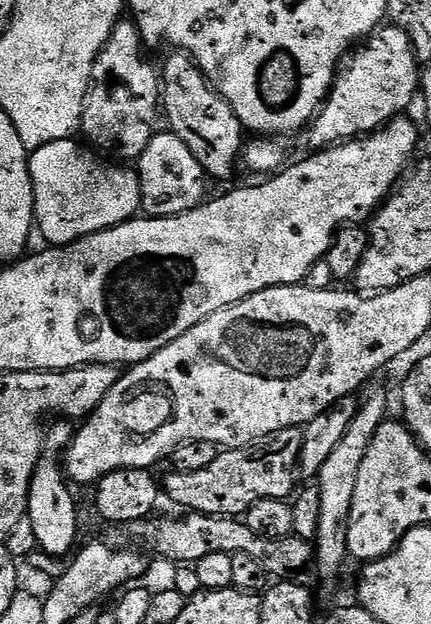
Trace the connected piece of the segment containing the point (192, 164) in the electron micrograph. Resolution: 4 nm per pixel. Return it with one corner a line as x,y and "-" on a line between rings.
169,131
155,132
148,147
144,147
136,162
136,180
142,196
141,212
148,217
171,217
184,211
192,211
203,204
207,196
207,178
202,172
200,163
192,151
188,151
188,143
183,143
175,133

